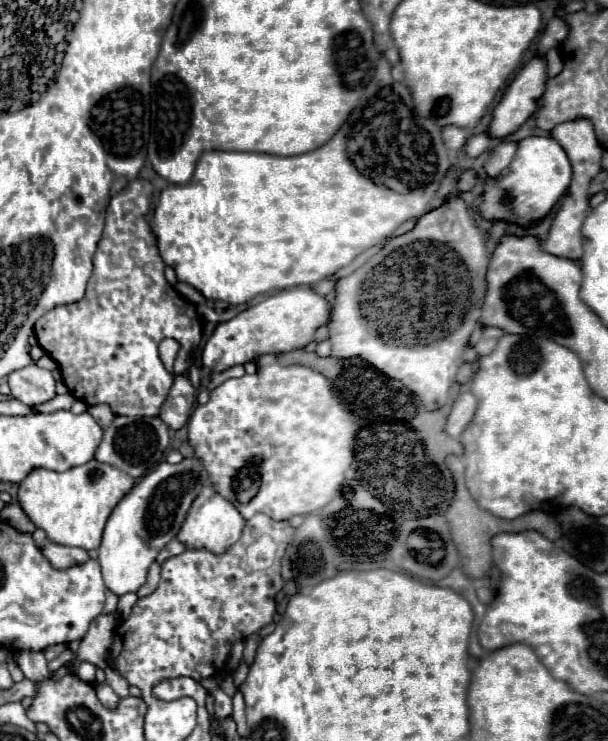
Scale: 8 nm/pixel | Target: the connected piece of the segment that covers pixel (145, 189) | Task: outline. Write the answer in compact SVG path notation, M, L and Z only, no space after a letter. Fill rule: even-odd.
M134 179L128 183L128 187L124 187L118 195L110 199L106 211L106 225L102 239L98 241L98 249L94 255L94 271L88 281L86 295L72 305L60 305L48 311L34 325L40 347L58 363L68 391L86 405L108 403L116 415L158 415L160 405L168 397L168 391L174 383L174 377L188 375L190 357L194 355L194 347L200 345L202 337L202 317L198 315L196 305L180 297L180 293L164 277L166 265L158 253L156 235L146 221L152 193L154 187L150 181ZM166 337L172 337L180 343L180 351L172 371L164 369L158 355L158 345Z

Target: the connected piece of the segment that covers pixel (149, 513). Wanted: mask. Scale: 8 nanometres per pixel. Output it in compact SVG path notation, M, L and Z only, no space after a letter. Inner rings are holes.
M196 457L184 459L178 465L160 463L134 485L134 489L108 517L102 545L98 547L98 563L102 567L106 589L120 597L126 593L136 593L146 583L150 565L160 549L176 537L192 501L204 485L208 485L206 471L202 461Z

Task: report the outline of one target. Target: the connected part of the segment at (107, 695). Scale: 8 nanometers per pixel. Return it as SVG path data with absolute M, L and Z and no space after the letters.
M96 683L94 685L96 687L96 693L98 693L98 699L106 705L106 707L116 707L116 703L118 703L118 695L112 691L112 687L108 685L108 683Z

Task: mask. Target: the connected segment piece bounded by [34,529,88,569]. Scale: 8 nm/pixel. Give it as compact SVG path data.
M42 529L34 531L34 541L36 541L38 549L48 557L48 561L58 569L66 569L70 565L84 563L88 559L88 553L80 547L66 547L66 545L52 543Z

